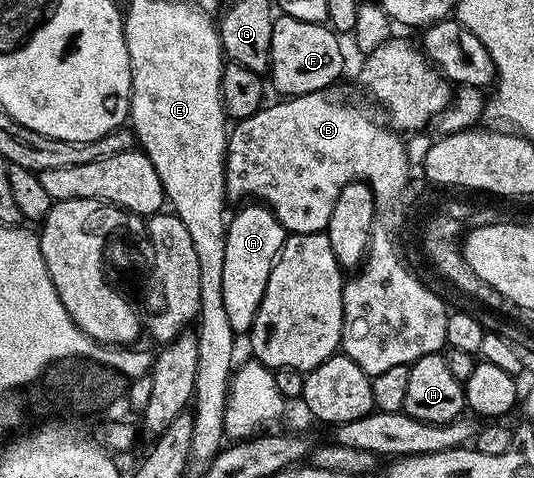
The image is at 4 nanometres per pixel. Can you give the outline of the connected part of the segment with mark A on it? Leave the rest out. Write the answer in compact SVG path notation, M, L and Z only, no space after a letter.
M246 203L239 209L242 210L234 218L229 218L226 227L224 308L235 335L246 335L254 326L256 311L260 311L260 303L264 299L264 287L268 287L268 275L282 252L288 232L278 222L273 210L261 203Z

